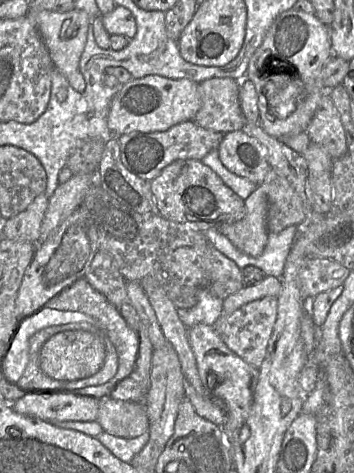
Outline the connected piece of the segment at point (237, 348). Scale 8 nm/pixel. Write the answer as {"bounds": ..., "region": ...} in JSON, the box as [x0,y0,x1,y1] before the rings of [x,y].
{"bounds":[213,296,277,368],"region":[[[266,296],[243,305],[231,314],[222,314],[213,327],[230,350],[250,365],[259,368],[266,355],[277,319],[277,312],[277,297]]]}

